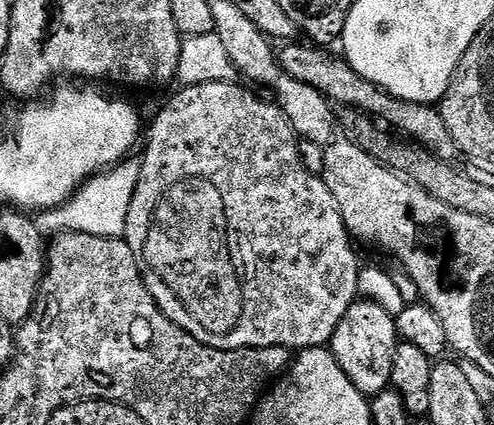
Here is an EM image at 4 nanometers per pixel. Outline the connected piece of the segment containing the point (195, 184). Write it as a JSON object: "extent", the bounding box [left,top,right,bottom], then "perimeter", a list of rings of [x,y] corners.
{"extent":[125,82,361,351],"perimeter":[[[211,82],[200,86],[180,88],[167,101],[167,106],[149,125],[151,142],[141,156],[139,182],[133,195],[133,203],[129,203],[129,219],[125,240],[133,255],[139,258],[139,268],[143,270],[143,282],[149,287],[149,295],[161,311],[173,323],[177,323],[193,339],[202,345],[214,349],[264,349],[265,347],[285,347],[292,351],[318,349],[326,346],[331,340],[333,331],[337,331],[337,323],[345,319],[345,311],[360,296],[359,271],[361,260],[355,254],[356,246],[347,232],[345,219],[341,219],[341,207],[337,207],[337,199],[333,199],[333,191],[323,182],[318,172],[310,173],[303,162],[303,153],[299,150],[300,138],[287,116],[279,110],[278,104],[270,100],[262,101],[250,88],[242,89],[239,83]]]}

